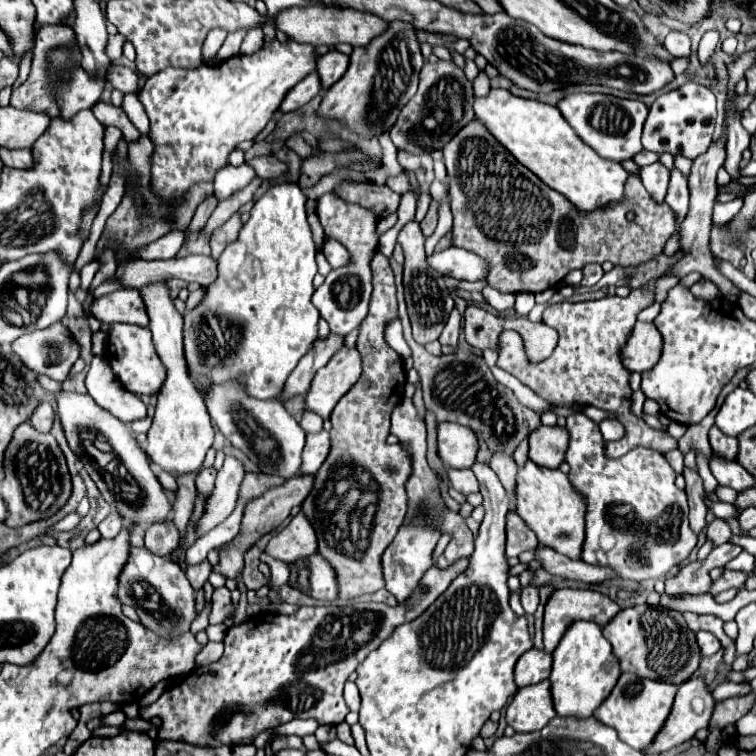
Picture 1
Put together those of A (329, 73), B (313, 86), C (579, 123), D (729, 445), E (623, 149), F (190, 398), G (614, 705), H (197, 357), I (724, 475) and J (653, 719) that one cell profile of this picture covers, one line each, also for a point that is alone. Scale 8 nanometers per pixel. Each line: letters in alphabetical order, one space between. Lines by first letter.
A
B
C E
D
F
G J
H
I

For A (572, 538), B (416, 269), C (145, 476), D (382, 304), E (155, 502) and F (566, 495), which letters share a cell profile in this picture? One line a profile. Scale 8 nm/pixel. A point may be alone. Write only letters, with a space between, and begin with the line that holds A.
A F
B
C E
D

